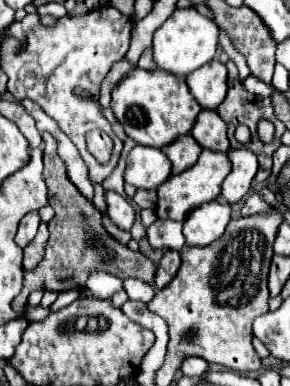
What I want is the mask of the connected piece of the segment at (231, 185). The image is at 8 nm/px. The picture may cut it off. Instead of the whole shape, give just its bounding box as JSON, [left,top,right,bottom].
[220,147,258,203]

